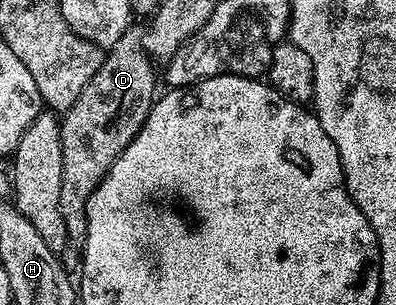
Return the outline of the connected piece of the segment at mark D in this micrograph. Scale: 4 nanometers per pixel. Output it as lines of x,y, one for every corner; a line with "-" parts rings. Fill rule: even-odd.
138,24
128,26
127,30
104,53
101,68
93,75
93,80
85,84
81,96
73,100
73,108
62,111
59,124
59,135
61,136
61,216
65,216
65,228
67,237
72,243
82,243
83,237
87,235
87,201
97,184
109,168
115,165
121,152
129,145
139,129
147,122
147,114
153,109
156,101
155,95
155,69
156,63
145,52
143,43
144,27

